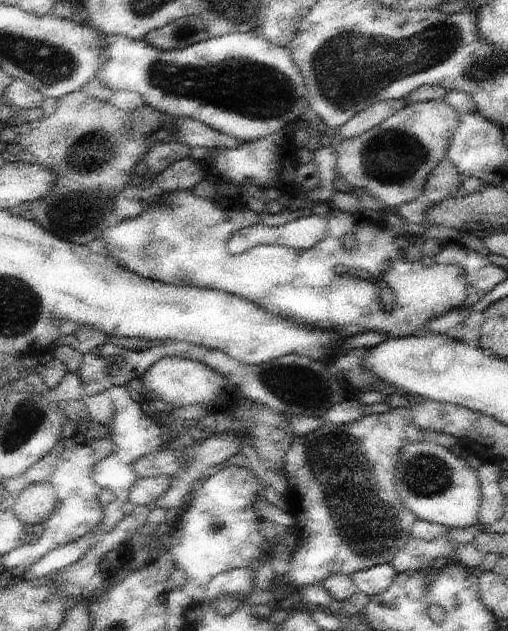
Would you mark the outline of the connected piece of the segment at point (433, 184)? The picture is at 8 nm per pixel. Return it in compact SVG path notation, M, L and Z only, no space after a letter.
M443 158L429 174L426 182L425 194L430 202L437 205L439 202L445 201L445 198L456 197L459 192L462 192L463 176L459 174L455 166Z

